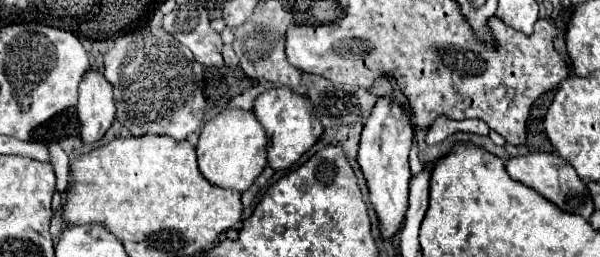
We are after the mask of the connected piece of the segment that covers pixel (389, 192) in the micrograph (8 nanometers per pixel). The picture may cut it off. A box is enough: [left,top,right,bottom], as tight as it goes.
[358,97,414,239]

